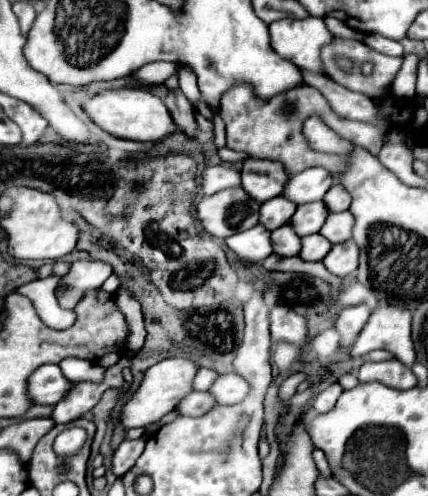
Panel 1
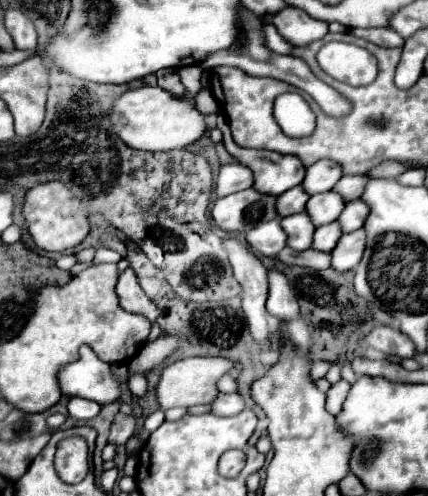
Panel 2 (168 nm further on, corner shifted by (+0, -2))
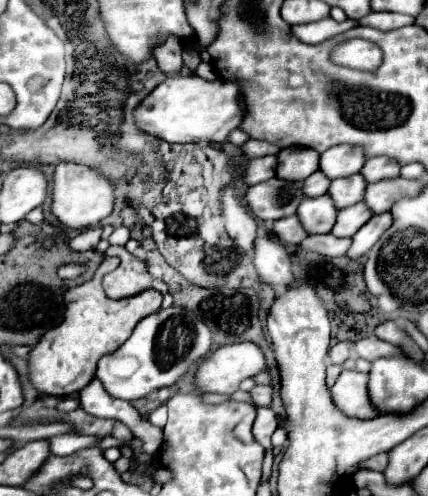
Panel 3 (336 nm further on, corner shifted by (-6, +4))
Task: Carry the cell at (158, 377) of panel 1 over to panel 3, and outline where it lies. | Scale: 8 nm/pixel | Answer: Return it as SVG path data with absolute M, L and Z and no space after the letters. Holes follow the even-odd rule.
M244 341L244 343L234 343L234 345L224 345L220 349L216 349L216 353L212 353L208 359L202 361L202 365L196 371L196 385L202 393L236 393L238 385L248 379L248 377L256 377L258 373L268 371L268 363L266 357L262 353L262 349L252 343L252 341Z

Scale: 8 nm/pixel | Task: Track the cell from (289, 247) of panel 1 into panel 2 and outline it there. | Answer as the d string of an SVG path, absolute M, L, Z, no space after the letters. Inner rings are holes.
M296 213L296 215L284 217L280 223L282 223L282 229L288 235L288 245L294 251L304 251L304 249L310 247L316 227L306 213Z

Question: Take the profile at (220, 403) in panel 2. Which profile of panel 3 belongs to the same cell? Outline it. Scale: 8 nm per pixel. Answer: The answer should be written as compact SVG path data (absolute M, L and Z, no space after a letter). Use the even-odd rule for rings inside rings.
M256 385L252 389L252 399L256 405L268 407L272 403L272 387L270 385Z

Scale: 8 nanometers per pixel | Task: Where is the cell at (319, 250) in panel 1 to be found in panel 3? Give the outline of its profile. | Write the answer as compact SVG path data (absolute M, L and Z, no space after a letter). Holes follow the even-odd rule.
M364 201L350 205L346 209L338 211L338 219L336 225L332 229L332 235L336 237L352 237L374 213L368 209L368 205L364 205Z

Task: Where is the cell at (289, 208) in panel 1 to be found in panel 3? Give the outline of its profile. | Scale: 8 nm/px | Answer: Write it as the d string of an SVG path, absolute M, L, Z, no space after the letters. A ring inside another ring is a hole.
M316 171L316 173L312 173L312 175L304 181L304 195L306 195L306 197L326 195L326 193L328 193L328 185L330 185L330 179L324 177L322 171Z

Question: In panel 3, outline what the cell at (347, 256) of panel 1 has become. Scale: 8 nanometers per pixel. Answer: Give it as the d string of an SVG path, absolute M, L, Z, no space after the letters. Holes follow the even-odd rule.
M380 213L374 215L354 237L352 237L352 247L348 251L348 257L360 259L366 255L366 251L382 237L382 233L392 225L392 213Z

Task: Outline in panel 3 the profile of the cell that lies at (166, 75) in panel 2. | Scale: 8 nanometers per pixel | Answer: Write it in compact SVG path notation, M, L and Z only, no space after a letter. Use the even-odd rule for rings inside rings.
M168 37L164 45L156 45L154 59L158 61L158 67L164 73L178 73L182 67L182 49L184 49L184 43L176 41L176 37Z

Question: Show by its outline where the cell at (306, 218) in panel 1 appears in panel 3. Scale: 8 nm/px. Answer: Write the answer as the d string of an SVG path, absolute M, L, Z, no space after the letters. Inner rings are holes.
M356 173L352 177L342 177L342 179L334 179L330 189L328 189L328 195L334 199L336 207L338 209L344 209L344 207L350 207L358 201L364 199L364 189L366 189L366 181L362 177L362 173Z

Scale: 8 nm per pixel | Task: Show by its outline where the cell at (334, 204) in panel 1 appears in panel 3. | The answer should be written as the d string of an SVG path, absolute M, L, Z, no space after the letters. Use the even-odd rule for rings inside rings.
M372 157L366 161L366 165L360 171L368 183L376 183L382 179L392 179L400 175L400 163L392 157Z

